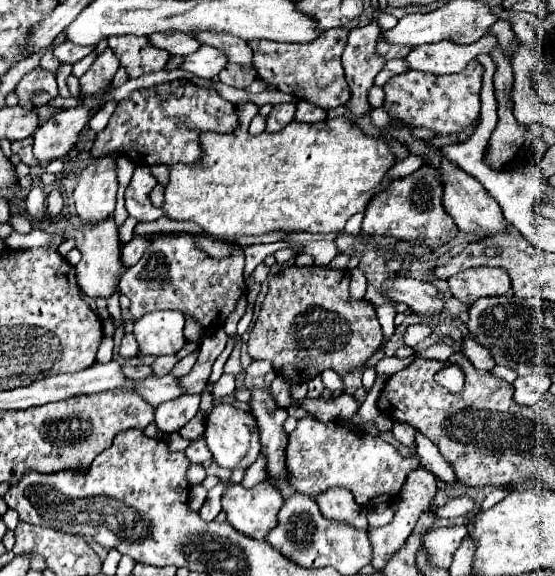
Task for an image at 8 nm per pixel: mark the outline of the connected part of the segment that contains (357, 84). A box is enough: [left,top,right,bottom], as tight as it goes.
[342,21,386,117]

